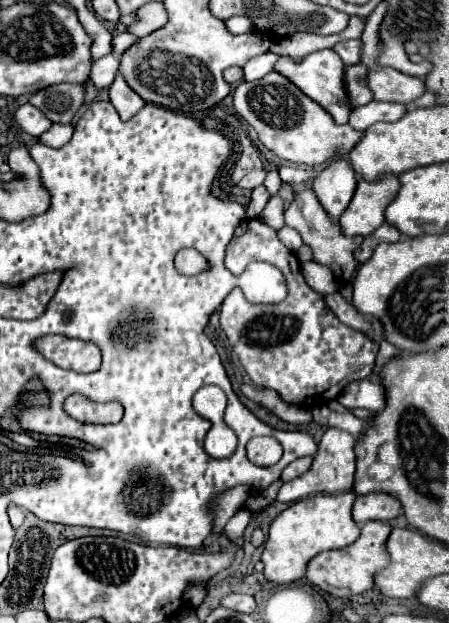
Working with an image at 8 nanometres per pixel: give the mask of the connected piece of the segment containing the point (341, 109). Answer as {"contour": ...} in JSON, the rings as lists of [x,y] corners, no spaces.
{"contour":[[[322,49],[316,51],[308,57],[304,57],[300,63],[294,63],[290,57],[280,57],[274,65],[274,71],[288,77],[288,81],[292,81],[296,87],[300,87],[304,91],[304,95],[312,97],[312,101],[316,101],[320,107],[324,107],[326,113],[332,115],[332,119],[342,125],[348,123],[348,115],[352,109],[348,109],[348,99],[346,99],[346,91],[344,91],[344,63],[338,57],[336,51],[332,49]]]}

